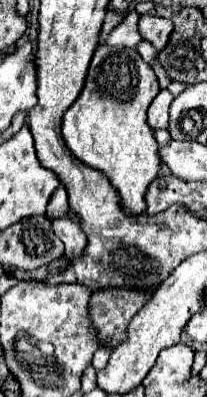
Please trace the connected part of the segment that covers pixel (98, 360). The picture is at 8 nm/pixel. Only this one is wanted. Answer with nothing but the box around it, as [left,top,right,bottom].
[92,347,113,371]

